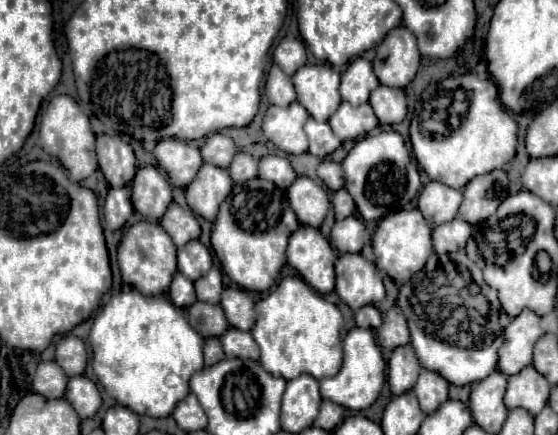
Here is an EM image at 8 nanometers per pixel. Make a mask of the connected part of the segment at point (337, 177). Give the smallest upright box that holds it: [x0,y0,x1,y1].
[318,160,344,190]

